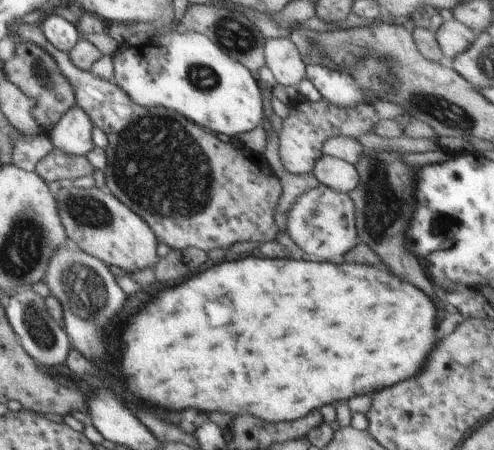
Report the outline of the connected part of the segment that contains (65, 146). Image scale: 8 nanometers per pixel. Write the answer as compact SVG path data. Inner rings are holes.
M75 104L55 124L48 138L53 146L63 153L84 156L95 147L92 140L93 127L87 113Z

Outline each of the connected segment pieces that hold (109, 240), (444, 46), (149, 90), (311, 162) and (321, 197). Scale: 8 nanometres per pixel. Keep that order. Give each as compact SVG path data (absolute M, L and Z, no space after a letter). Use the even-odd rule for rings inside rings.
M65 183L55 197L66 238L72 244L86 254L110 266L118 266L129 274L144 268L154 270L160 260L157 251L158 239L150 225L122 204L110 190L95 186L83 189L74 187L71 183Z
M456 19L444 21L435 33L435 37L449 63L457 54L472 47L478 34Z
M156 30L148 34L140 45L123 44L111 56L114 66L113 81L138 106L168 108L214 134L236 137L254 130L262 122L264 107L256 79L249 68L228 56L204 33L179 33L177 30Z
M297 102L289 105L291 111L279 132L279 155L288 172L313 174L315 162L323 155L324 128L314 128L296 105Z
M320 183L305 192L291 208L287 216L287 232L292 242L306 254L332 258L346 256L358 244L355 208L349 193L341 193Z

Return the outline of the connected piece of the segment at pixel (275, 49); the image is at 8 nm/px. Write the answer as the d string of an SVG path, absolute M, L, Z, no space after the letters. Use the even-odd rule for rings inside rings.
M289 37L266 40L264 50L265 65L273 72L278 83L298 87L299 82L306 78L306 65Z

